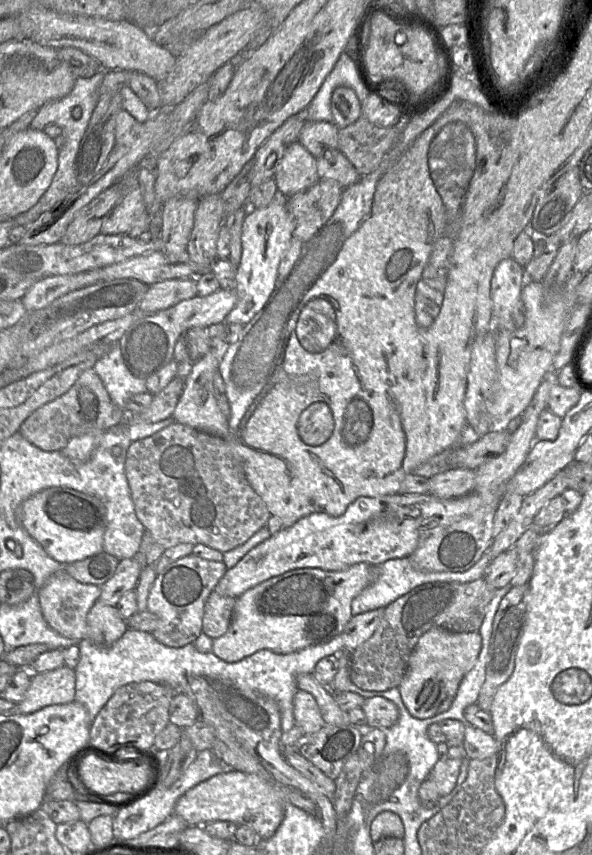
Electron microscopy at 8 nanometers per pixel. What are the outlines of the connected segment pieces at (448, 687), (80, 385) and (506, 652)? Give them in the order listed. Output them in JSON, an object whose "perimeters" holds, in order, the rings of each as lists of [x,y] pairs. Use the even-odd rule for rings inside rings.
{"perimeters":[[[[434,627],[421,635],[398,686],[410,714],[417,719],[427,719],[447,711],[463,677],[474,666],[480,649],[481,636],[478,631],[456,633]]],[[[93,368],[84,371],[72,387],[62,396],[36,409],[19,427],[18,432],[31,444],[47,452],[61,451],[68,442],[88,433],[105,432],[126,419],[126,412],[120,409],[109,396],[100,377]]],[[[528,583],[512,586],[502,598],[495,614],[487,653],[485,679],[476,702],[484,711],[490,711],[497,689],[510,678],[514,671],[518,644],[525,623],[526,595],[528,594],[528,590]]]]}

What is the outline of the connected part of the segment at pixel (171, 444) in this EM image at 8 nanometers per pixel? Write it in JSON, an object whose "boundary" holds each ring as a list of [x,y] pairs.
{"boundary":[[[179,422],[165,427],[152,436],[131,443],[126,453],[125,474],[137,518],[143,524],[145,530],[152,535],[154,542],[160,544],[165,550],[178,544],[190,543],[192,545],[203,544],[221,553],[225,553],[245,543],[252,535],[266,525],[267,520],[271,516],[264,501],[247,482],[241,466],[233,458],[227,441],[218,436],[190,428]]]}

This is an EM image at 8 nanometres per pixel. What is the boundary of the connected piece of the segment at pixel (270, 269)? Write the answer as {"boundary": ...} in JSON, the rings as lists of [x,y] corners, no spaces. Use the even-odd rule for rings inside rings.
{"boundary":[[[277,194],[264,208],[251,208],[242,225],[242,254],[236,269],[237,302],[225,319],[225,325],[245,326],[265,305],[278,277],[279,264],[293,237],[294,221],[287,210],[288,197]]]}

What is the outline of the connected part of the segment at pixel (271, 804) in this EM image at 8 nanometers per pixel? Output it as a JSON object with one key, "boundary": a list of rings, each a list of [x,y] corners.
{"boundary":[[[241,771],[221,773],[188,790],[177,801],[174,814],[190,826],[202,826],[214,821],[231,821],[252,828],[261,839],[274,835],[284,819],[284,787],[273,780]]]}

